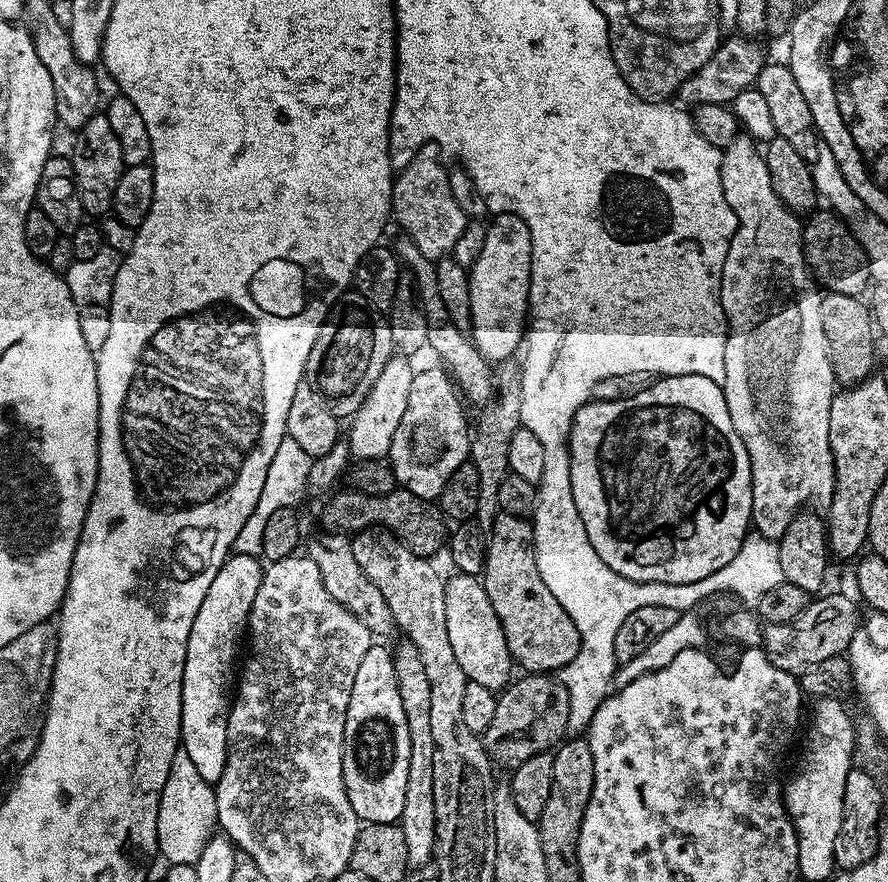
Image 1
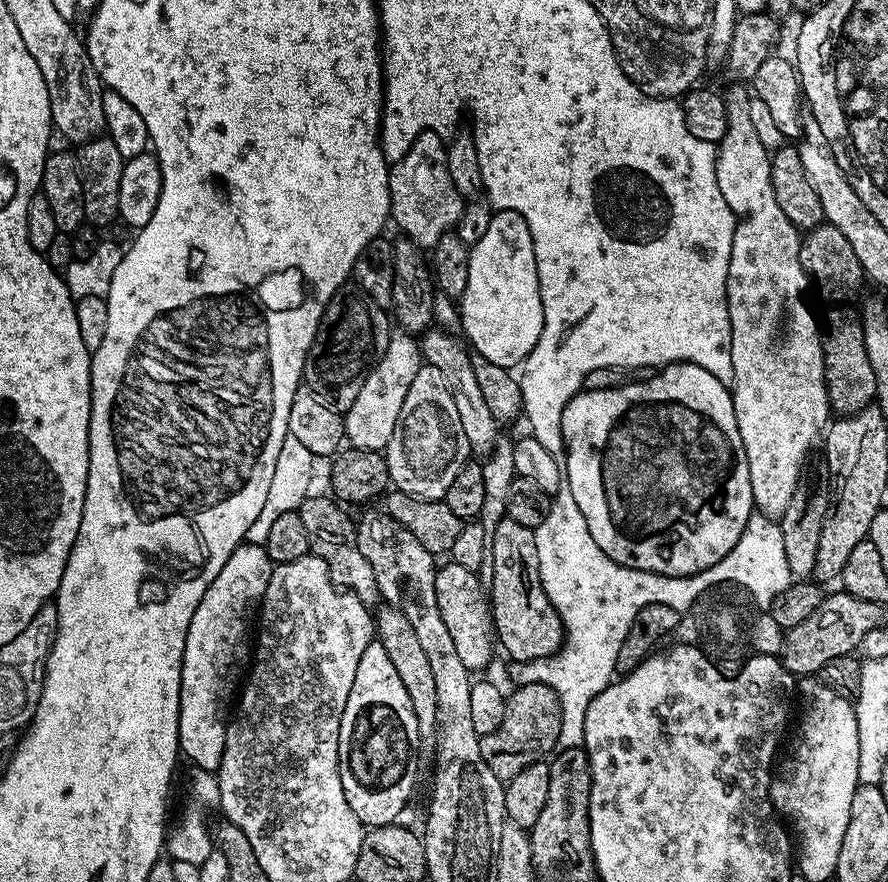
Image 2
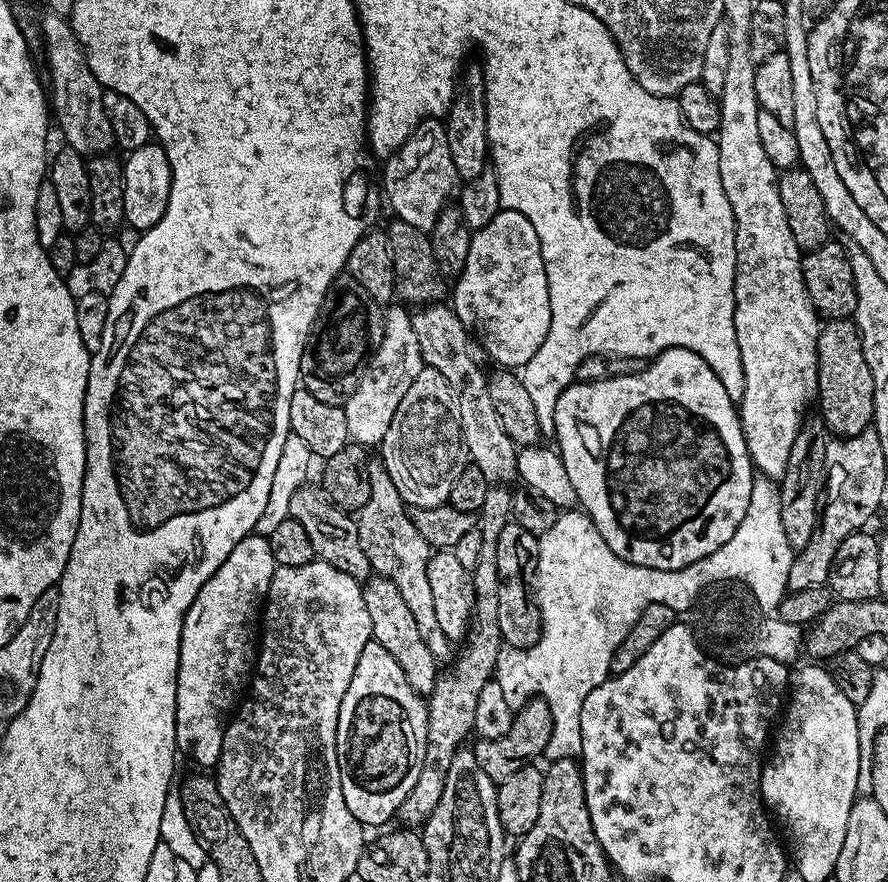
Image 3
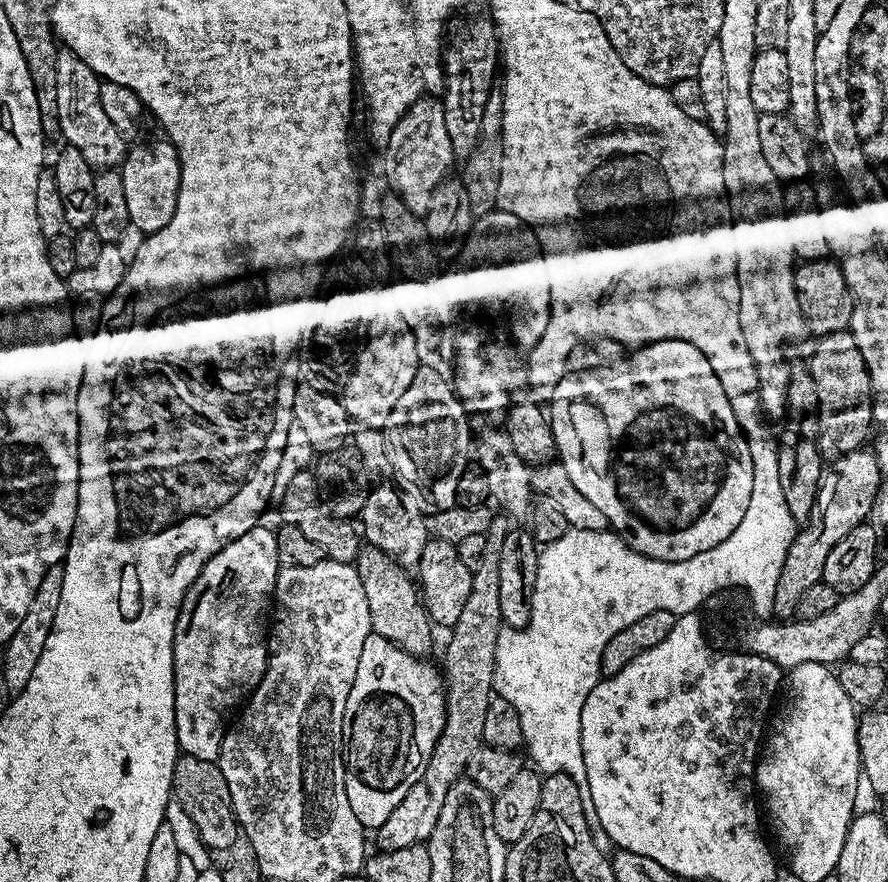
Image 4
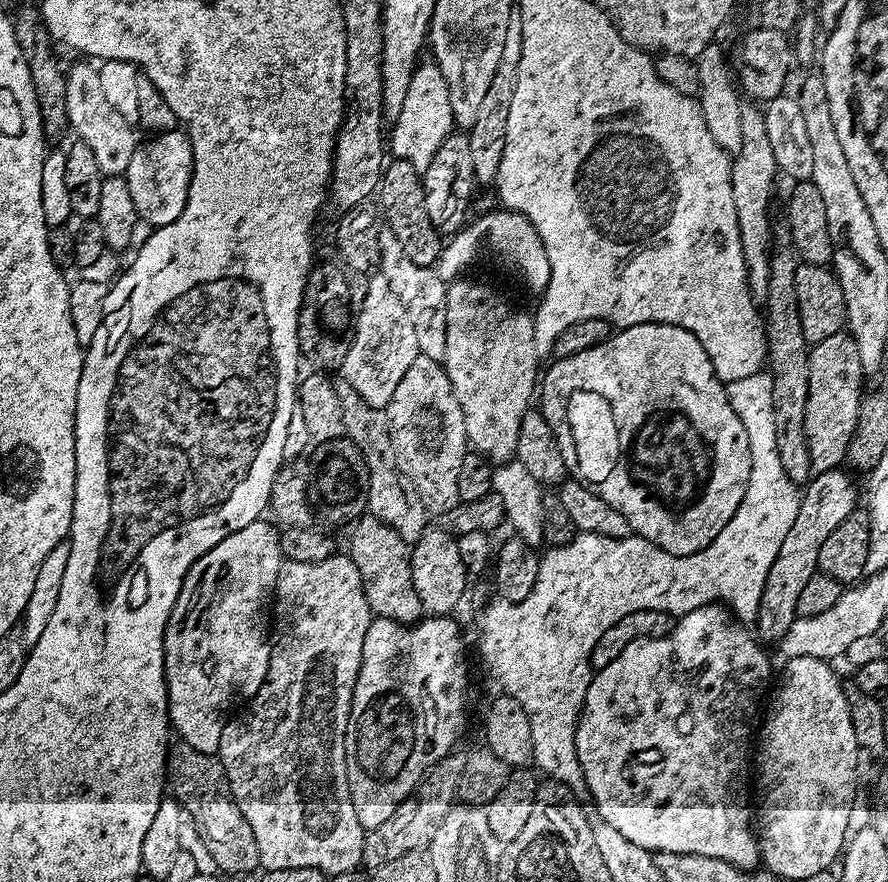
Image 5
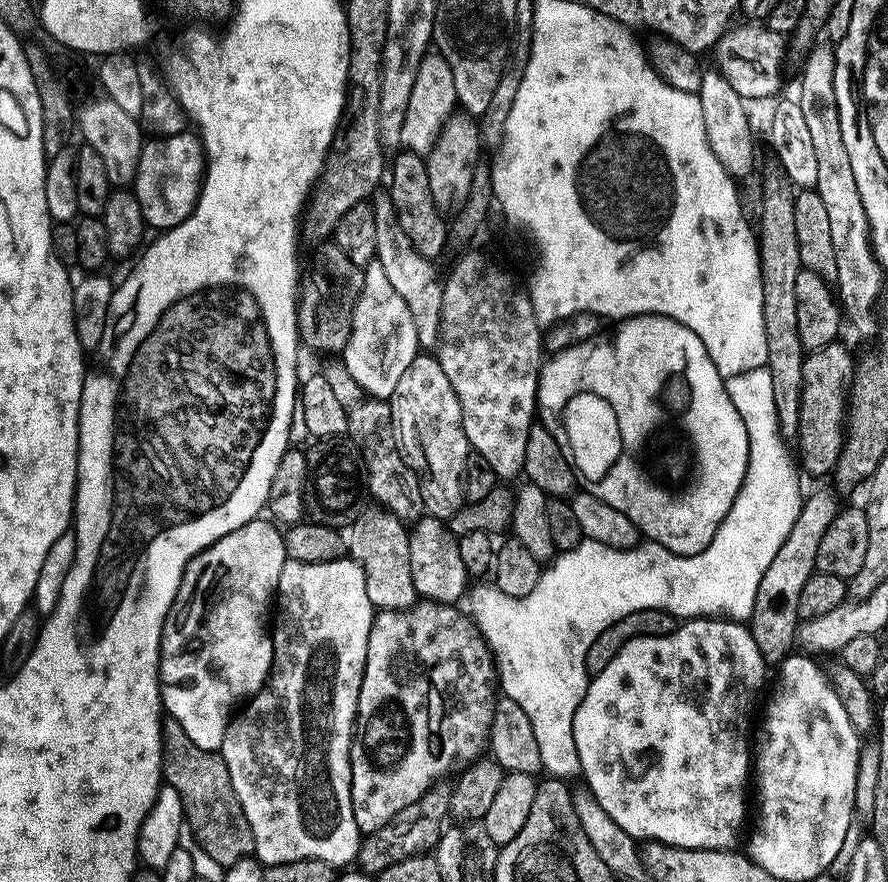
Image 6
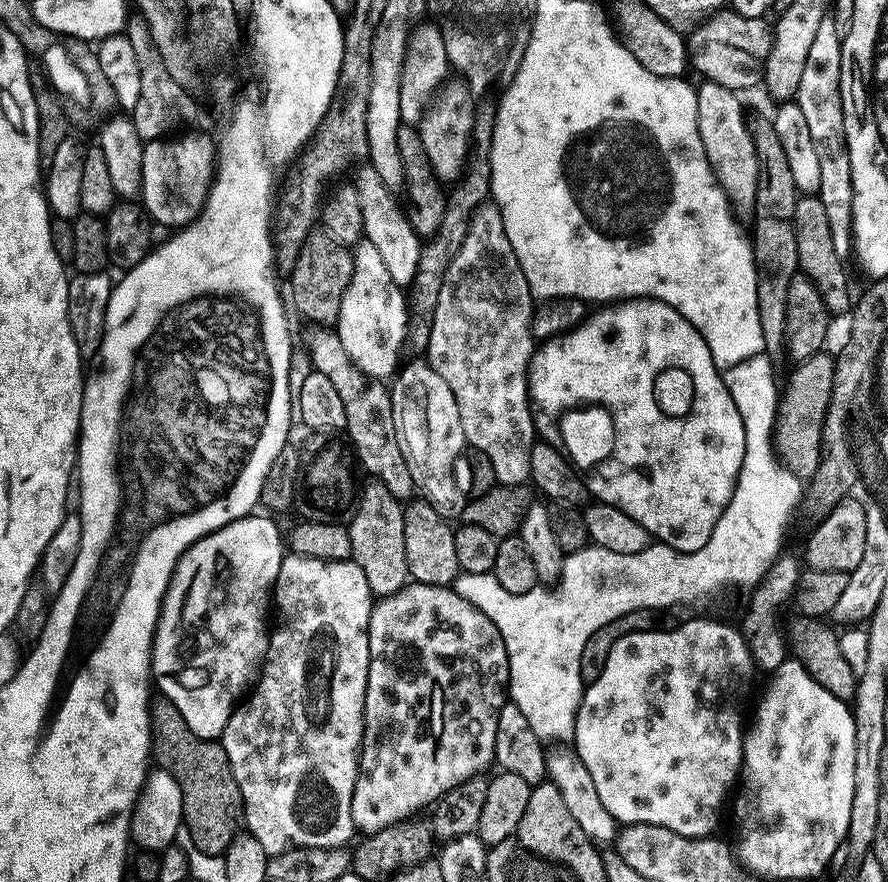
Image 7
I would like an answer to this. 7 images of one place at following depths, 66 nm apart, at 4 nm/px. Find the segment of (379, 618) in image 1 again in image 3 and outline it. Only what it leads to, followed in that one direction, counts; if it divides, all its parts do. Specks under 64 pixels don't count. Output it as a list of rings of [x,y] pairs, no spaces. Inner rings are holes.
[[[305,486],[300,488],[298,494],[294,494],[294,498],[290,498],[289,517],[302,522],[306,535],[310,537],[310,542],[314,542],[314,550],[319,559],[326,561],[327,564],[334,566],[338,570],[342,570],[342,574],[350,574],[350,578],[361,582],[367,581],[372,572],[372,563],[366,558],[366,550],[362,550],[362,541],[358,538],[358,526],[355,519],[345,509],[339,508],[328,497],[327,492],[321,490],[319,487],[316,487],[317,489],[312,487]]]

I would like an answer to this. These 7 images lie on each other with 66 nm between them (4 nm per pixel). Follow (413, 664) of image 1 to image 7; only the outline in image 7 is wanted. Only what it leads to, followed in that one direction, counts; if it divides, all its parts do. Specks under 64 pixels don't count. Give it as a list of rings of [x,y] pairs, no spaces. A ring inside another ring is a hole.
[[[372,483],[363,485],[360,505],[347,530],[352,543],[351,561],[360,567],[362,574],[366,574],[373,597],[379,598],[403,588],[410,577],[404,541],[404,508],[384,483]]]

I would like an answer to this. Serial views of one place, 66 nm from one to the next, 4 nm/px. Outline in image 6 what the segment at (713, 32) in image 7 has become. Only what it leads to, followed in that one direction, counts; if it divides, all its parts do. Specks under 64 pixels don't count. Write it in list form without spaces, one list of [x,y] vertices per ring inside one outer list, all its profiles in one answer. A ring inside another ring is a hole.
[[[744,22],[741,28],[729,27],[714,45],[716,52],[716,64],[720,75],[725,76],[738,90],[738,94],[744,97],[745,101],[764,100],[776,84],[773,81],[780,62],[780,54],[784,50],[785,37],[779,32],[770,30],[764,22]]]

